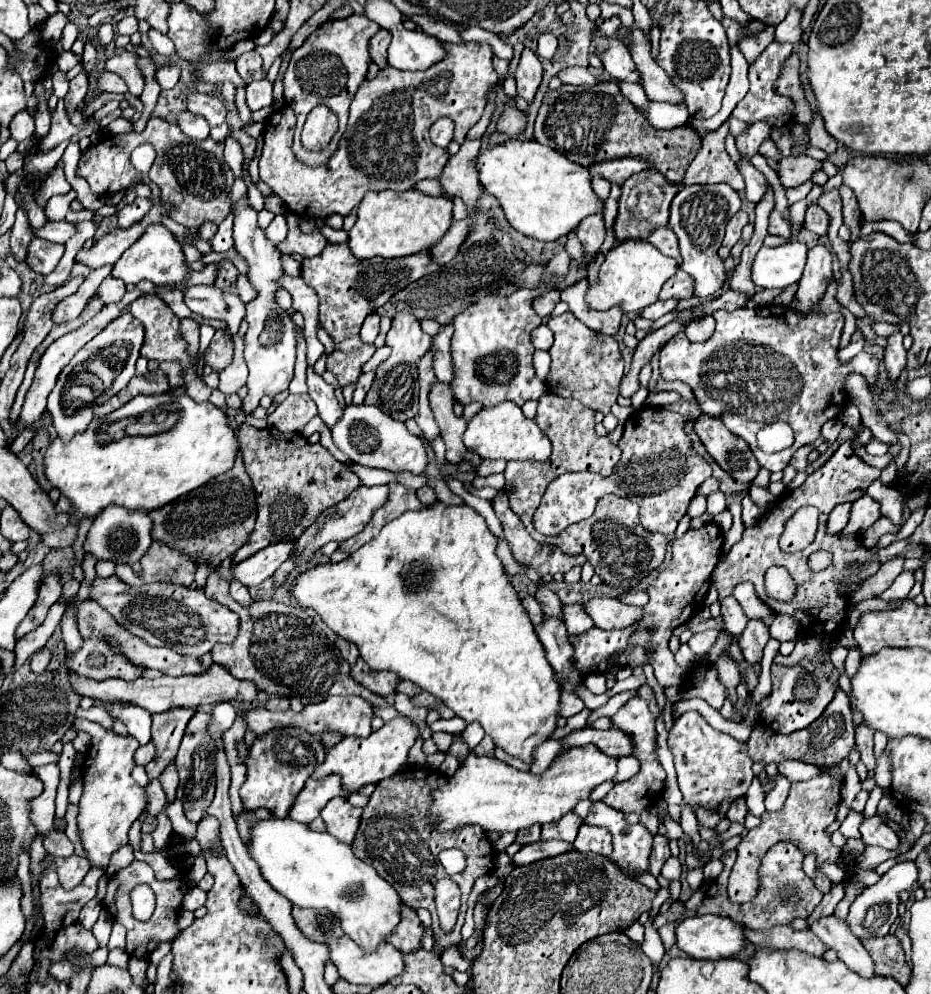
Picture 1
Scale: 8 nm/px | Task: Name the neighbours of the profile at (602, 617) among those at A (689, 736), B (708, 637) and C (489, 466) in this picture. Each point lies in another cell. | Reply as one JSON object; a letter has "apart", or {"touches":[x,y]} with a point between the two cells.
{"A":"apart","B":"apart","C":"apart"}

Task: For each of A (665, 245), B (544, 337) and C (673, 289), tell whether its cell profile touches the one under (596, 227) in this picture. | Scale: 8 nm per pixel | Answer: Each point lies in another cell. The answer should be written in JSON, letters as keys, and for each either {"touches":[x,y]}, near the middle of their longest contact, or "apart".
{"A":"apart","B":"apart","C":"apart"}

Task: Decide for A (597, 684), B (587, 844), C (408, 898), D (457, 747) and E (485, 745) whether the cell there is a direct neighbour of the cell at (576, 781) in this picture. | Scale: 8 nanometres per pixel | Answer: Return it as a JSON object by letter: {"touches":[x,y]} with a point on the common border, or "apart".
{"A":"apart","B":"apart","C":{"touches":[451,829]},"D":{"touches":[466,757]},"E":{"touches":[482,755]}}

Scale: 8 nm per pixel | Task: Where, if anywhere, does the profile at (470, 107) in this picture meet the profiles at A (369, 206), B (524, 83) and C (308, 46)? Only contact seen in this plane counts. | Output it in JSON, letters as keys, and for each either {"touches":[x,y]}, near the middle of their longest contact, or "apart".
{"A":{"touches":[382,190]},"B":"apart","C":{"touches":[338,142]}}

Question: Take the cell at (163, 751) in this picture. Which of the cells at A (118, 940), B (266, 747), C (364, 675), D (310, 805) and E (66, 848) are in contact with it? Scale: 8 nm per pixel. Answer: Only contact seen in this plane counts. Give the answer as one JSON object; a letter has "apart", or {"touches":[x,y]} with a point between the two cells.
{"A":"apart","B":"apart","C":"apart","D":"apart","E":"apart"}

